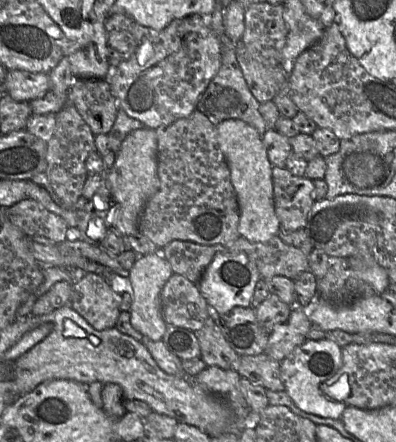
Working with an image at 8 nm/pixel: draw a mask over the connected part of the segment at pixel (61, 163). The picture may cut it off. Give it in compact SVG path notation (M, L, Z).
M67 104L56 114L56 126L53 137L47 142L47 168L45 174L64 208L72 208L82 196L88 177L85 163L88 156L95 152L95 135L77 109Z

